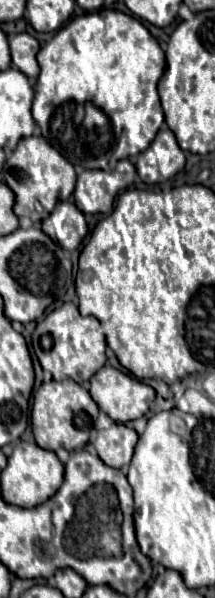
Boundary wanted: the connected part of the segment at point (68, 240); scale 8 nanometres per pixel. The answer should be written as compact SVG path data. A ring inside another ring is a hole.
M58 202L54 212L42 222L42 230L64 250L72 252L82 244L84 234L88 234L88 224L84 214L72 202Z

